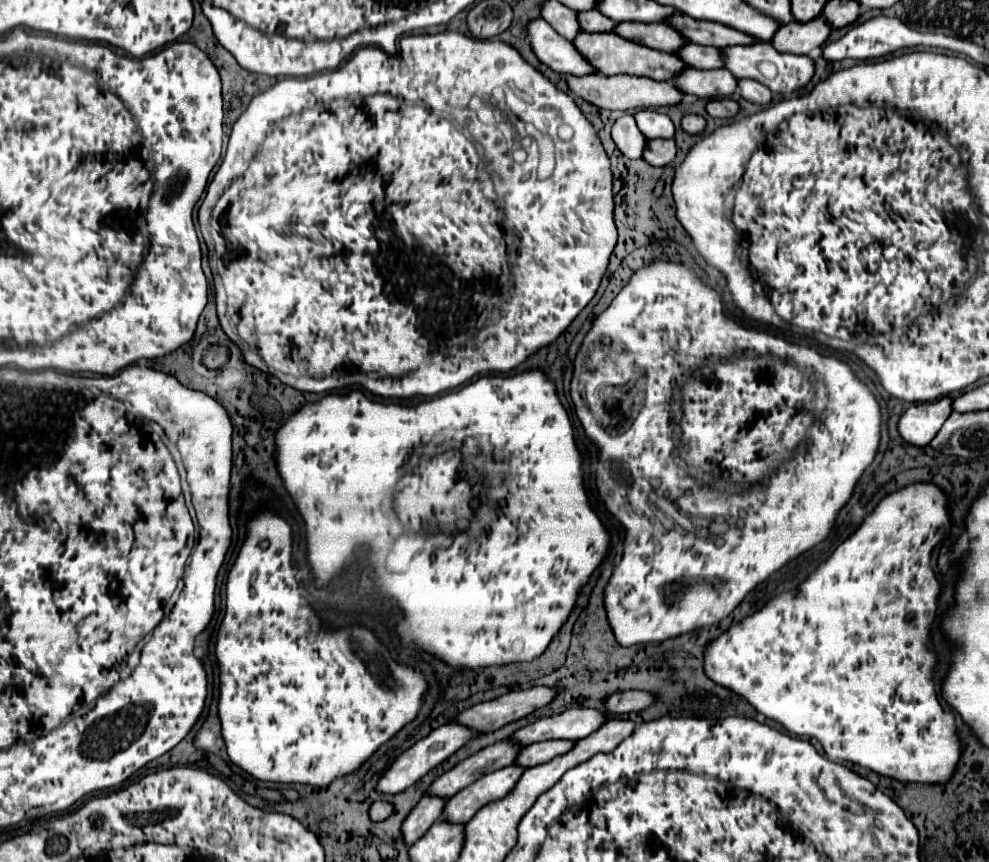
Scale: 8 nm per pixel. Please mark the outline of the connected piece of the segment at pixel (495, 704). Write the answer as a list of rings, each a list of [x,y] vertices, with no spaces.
[[[533,686],[527,690],[513,690],[511,694],[503,694],[495,700],[481,702],[465,712],[461,712],[455,720],[479,730],[479,732],[493,732],[509,722],[521,720],[529,716],[531,712],[551,704],[555,696],[559,694],[559,688],[549,686]]]

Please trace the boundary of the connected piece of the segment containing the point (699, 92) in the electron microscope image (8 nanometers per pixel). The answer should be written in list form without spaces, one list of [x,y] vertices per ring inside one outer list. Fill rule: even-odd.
[[[687,68],[685,74],[675,78],[679,90],[685,94],[693,94],[697,98],[717,98],[731,96],[737,90],[737,78],[729,74],[729,70],[697,70]]]

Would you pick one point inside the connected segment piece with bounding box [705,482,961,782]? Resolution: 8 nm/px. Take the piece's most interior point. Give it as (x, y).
(845, 658)

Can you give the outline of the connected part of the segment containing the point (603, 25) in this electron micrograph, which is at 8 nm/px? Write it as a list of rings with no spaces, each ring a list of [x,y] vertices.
[[[589,10],[587,14],[579,14],[579,22],[583,22],[585,32],[613,32],[617,22],[603,16],[597,10]]]

